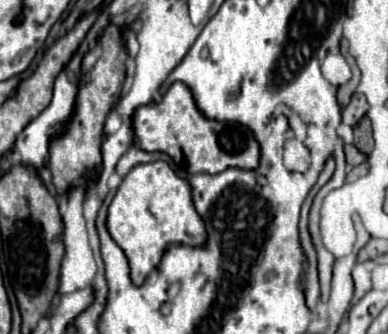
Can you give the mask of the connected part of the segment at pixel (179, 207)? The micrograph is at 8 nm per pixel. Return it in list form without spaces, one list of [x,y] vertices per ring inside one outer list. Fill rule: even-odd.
[[[166,161],[136,165],[122,179],[108,207],[106,229],[128,259],[130,279],[134,285],[144,283],[148,273],[160,263],[162,251],[168,243],[202,245],[206,239],[204,221],[192,205],[190,183],[180,179]]]

